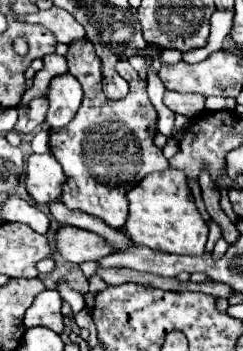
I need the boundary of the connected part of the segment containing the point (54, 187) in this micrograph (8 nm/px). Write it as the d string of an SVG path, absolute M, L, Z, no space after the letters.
M33 153L27 159L25 187L37 203L51 203L61 197L61 185L65 183L65 173L51 153Z

